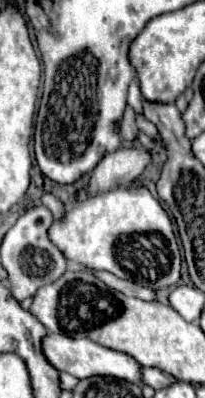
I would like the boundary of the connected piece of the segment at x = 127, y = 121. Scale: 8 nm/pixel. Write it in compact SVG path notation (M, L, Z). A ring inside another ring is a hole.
M133 107L125 109L123 121L121 121L121 135L127 141L133 141L137 137L137 125L135 125L135 111L133 111Z

